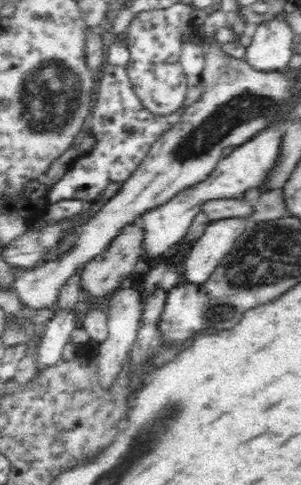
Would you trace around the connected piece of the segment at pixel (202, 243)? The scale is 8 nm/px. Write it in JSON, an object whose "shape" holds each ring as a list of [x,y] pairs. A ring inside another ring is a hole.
{"shape":[[[241,218],[211,221],[185,255],[182,272],[184,283],[202,286],[249,224],[249,219]]]}

